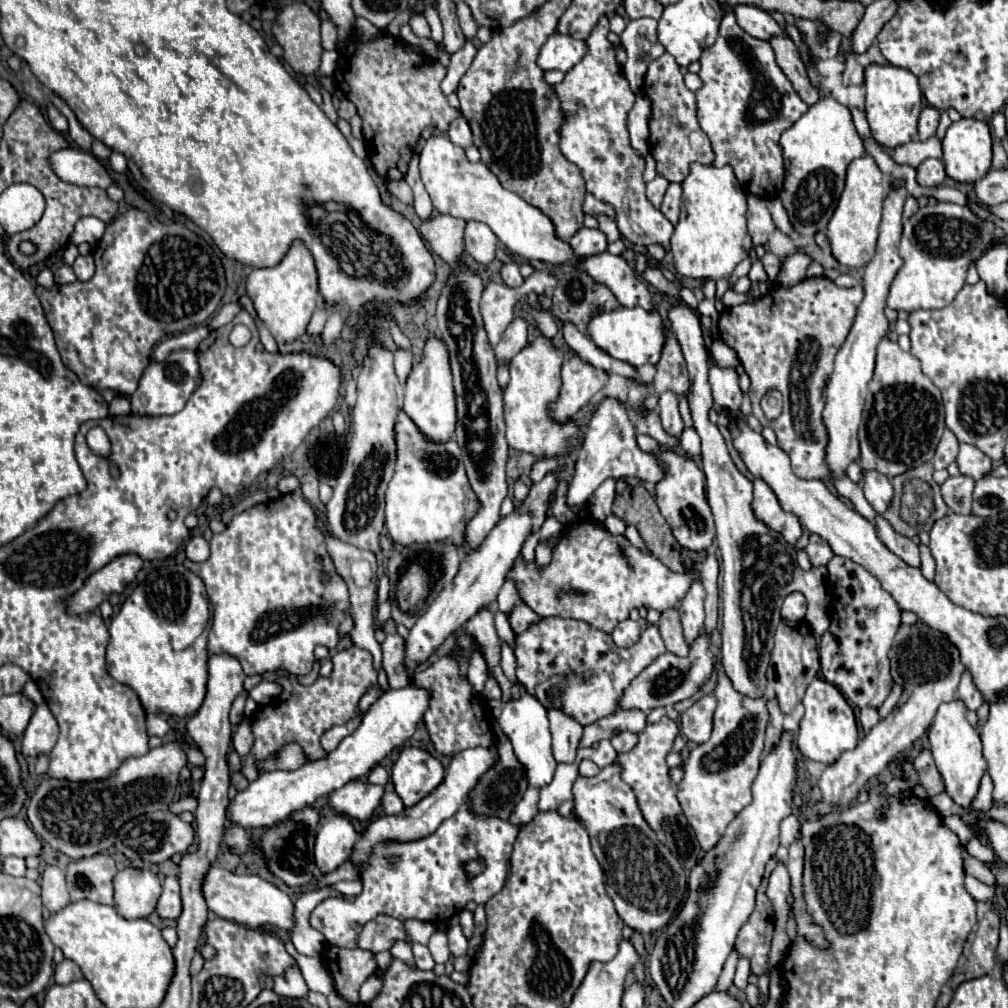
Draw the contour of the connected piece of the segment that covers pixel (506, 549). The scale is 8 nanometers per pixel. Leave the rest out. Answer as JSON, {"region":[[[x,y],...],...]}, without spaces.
{"region":[[[548,474],[544,480],[532,484],[528,498],[522,502],[520,508],[516,508],[512,514],[500,518],[498,526],[486,536],[482,542],[480,550],[470,552],[462,558],[460,572],[448,584],[438,598],[426,608],[426,612],[416,620],[416,624],[410,628],[410,636],[406,638],[406,650],[404,650],[404,666],[408,672],[416,672],[416,668],[426,662],[436,650],[442,646],[442,642],[452,636],[460,626],[468,622],[480,608],[486,608],[490,602],[496,600],[498,590],[502,588],[508,570],[512,568],[516,556],[520,554],[520,548],[530,532],[540,530],[542,522],[546,520],[546,510],[548,510],[548,500],[554,498],[556,492],[556,476]]]}

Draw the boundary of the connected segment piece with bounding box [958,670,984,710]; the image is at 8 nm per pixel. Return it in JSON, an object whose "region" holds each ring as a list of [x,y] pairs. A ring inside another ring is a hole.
{"region":[[[966,670],[962,674],[962,680],[958,684],[958,698],[962,698],[968,706],[968,710],[978,710],[980,704],[984,702],[984,696],[982,692],[974,686],[974,680],[972,680],[972,674]]]}

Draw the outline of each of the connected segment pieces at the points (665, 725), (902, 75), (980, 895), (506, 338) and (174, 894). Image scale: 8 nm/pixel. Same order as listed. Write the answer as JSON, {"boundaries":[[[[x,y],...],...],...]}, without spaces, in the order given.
{"boundaries":[[[[664,716],[662,720],[648,724],[644,732],[638,734],[638,744],[630,752],[618,754],[616,758],[616,762],[622,766],[622,780],[634,788],[642,816],[648,820],[650,828],[656,832],[662,830],[664,818],[680,814],[680,806],[676,800],[676,784],[670,780],[668,766],[666,766],[666,754],[672,750],[676,734],[678,734],[676,722]]],[[[870,64],[864,72],[866,80],[866,118],[870,124],[872,138],[884,148],[896,148],[910,142],[916,136],[918,116],[922,110],[922,92],[918,80],[906,68],[898,68],[892,64],[878,66]]],[[[966,876],[966,890],[972,894],[974,900],[990,900],[996,892],[994,886],[988,886],[988,884],[976,880],[974,876]]],[[[518,316],[512,320],[512,324],[506,328],[500,344],[496,344],[496,360],[498,364],[510,362],[512,356],[516,356],[524,346],[526,346],[526,338],[528,338],[528,322]]],[[[166,876],[164,884],[162,884],[162,894],[158,898],[156,904],[156,914],[160,918],[168,918],[168,920],[176,920],[182,912],[182,904],[180,904],[180,886],[178,886],[178,878],[176,876]]]]}

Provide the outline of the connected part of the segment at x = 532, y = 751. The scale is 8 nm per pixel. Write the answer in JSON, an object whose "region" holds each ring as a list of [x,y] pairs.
{"region":[[[522,694],[518,700],[510,700],[504,704],[502,714],[498,718],[498,726],[502,734],[506,734],[512,742],[514,754],[524,764],[526,776],[528,776],[528,786],[540,790],[542,786],[552,782],[554,770],[556,770],[556,760],[552,758],[552,744],[550,744],[550,730],[548,730],[548,716],[546,708],[530,694]]]}

